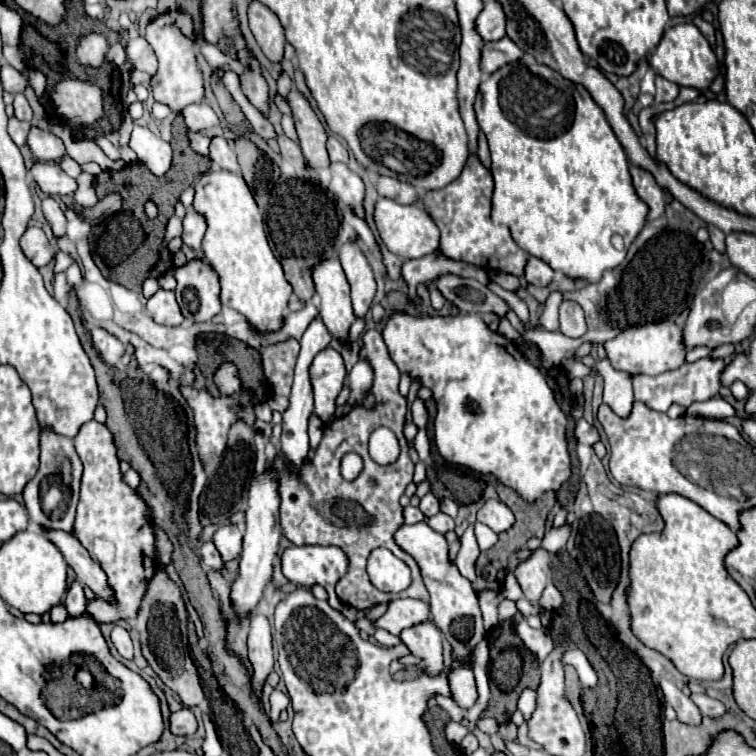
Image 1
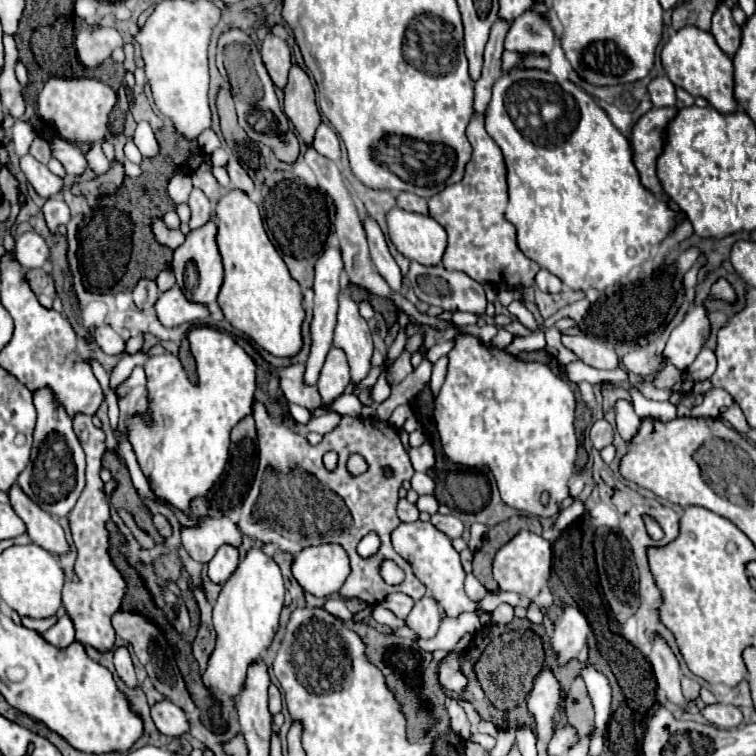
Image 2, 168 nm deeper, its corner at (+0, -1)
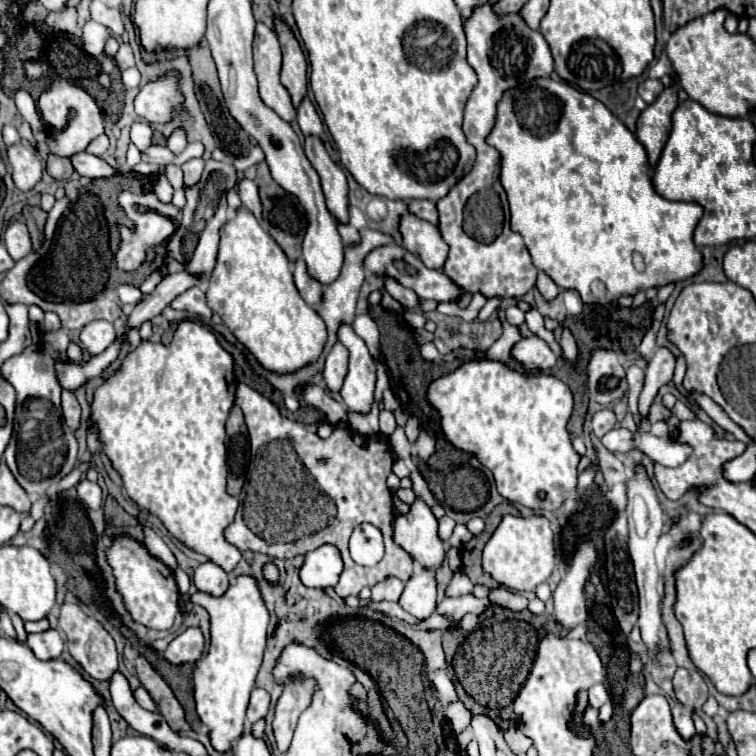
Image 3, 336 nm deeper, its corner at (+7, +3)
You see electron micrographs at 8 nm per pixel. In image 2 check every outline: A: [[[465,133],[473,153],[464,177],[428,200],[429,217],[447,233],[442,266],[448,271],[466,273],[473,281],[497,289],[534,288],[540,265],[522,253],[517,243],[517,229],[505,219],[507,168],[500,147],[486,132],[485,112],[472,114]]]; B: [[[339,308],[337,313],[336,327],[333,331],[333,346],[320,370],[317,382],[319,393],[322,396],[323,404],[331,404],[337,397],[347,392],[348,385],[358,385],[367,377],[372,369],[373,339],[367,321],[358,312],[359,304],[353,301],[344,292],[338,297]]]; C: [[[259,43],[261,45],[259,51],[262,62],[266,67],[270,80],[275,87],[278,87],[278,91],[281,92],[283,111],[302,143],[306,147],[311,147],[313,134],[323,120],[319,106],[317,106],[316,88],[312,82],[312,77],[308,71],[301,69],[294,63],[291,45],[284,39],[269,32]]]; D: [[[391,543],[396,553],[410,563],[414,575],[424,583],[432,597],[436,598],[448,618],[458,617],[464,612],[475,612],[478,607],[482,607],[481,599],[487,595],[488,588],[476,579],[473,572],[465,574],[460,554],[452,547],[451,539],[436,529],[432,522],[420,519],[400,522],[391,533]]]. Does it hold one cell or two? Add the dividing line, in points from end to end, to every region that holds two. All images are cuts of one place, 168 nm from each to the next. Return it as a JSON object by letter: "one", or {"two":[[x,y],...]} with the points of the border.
{"A":"one","B":{"two":[[333,346],[337,346],[344,353],[349,367],[351,382]]},"C":{"two":[[294,63],[288,71],[287,82],[281,92]]},"D":{"two":[[465,574],[463,583],[465,593],[475,601],[480,601]]}}

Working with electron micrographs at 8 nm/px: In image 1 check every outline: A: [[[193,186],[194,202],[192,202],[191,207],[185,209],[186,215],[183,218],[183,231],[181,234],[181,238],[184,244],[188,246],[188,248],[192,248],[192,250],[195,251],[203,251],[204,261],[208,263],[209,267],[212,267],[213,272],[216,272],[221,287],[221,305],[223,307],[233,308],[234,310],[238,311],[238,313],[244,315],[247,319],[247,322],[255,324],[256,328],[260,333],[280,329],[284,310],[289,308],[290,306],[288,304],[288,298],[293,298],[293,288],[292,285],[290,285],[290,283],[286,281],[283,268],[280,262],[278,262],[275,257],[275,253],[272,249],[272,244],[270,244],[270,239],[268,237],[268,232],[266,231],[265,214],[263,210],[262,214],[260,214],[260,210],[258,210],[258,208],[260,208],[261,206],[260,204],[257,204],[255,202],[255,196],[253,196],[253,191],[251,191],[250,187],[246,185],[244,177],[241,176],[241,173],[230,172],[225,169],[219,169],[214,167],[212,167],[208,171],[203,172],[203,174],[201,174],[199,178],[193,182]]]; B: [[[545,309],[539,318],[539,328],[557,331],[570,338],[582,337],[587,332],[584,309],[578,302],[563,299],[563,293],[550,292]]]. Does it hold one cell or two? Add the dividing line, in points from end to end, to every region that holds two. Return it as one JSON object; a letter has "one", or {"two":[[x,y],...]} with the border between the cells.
{"A":{"two":[[191,206],[204,220],[206,227],[200,246],[201,250]]},"B":{"two":[[563,299],[558,307],[558,329]]}}

